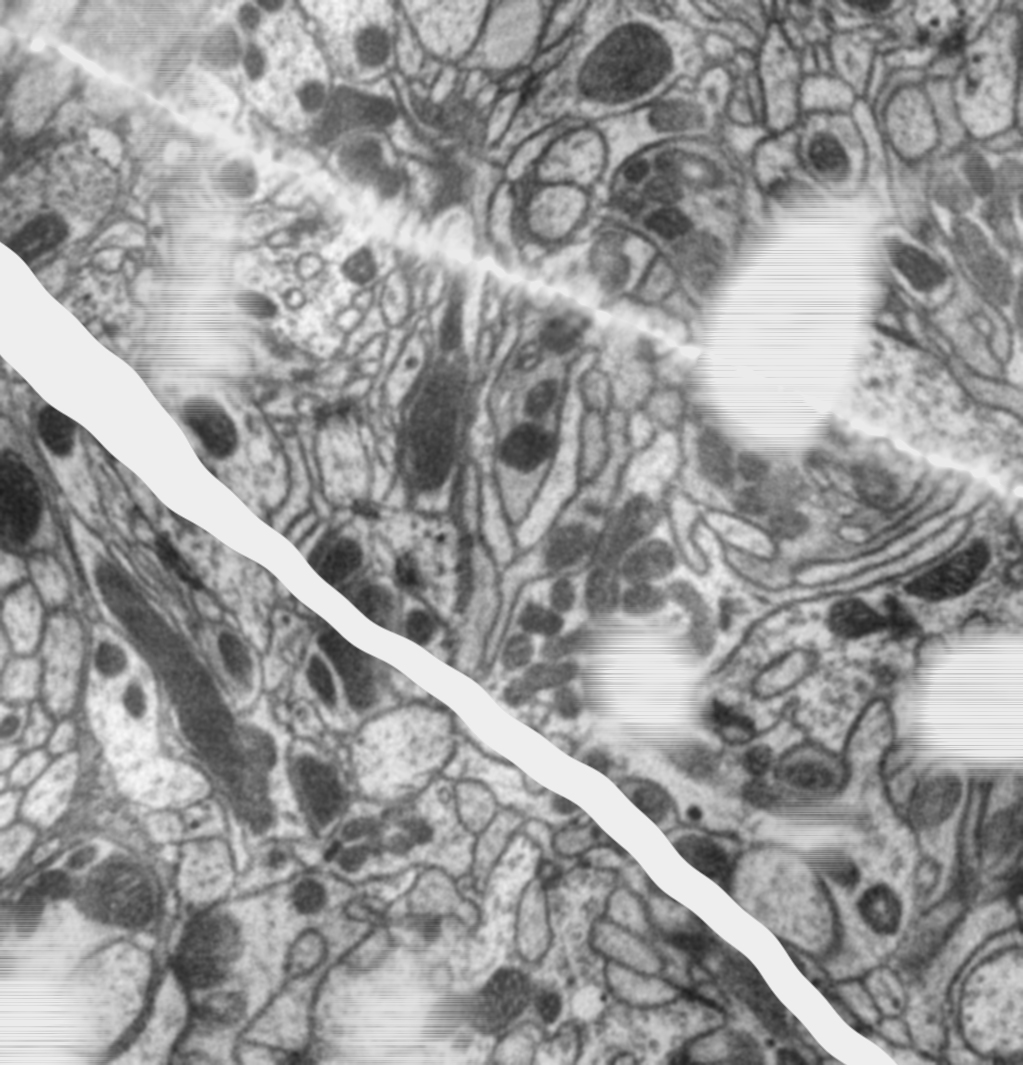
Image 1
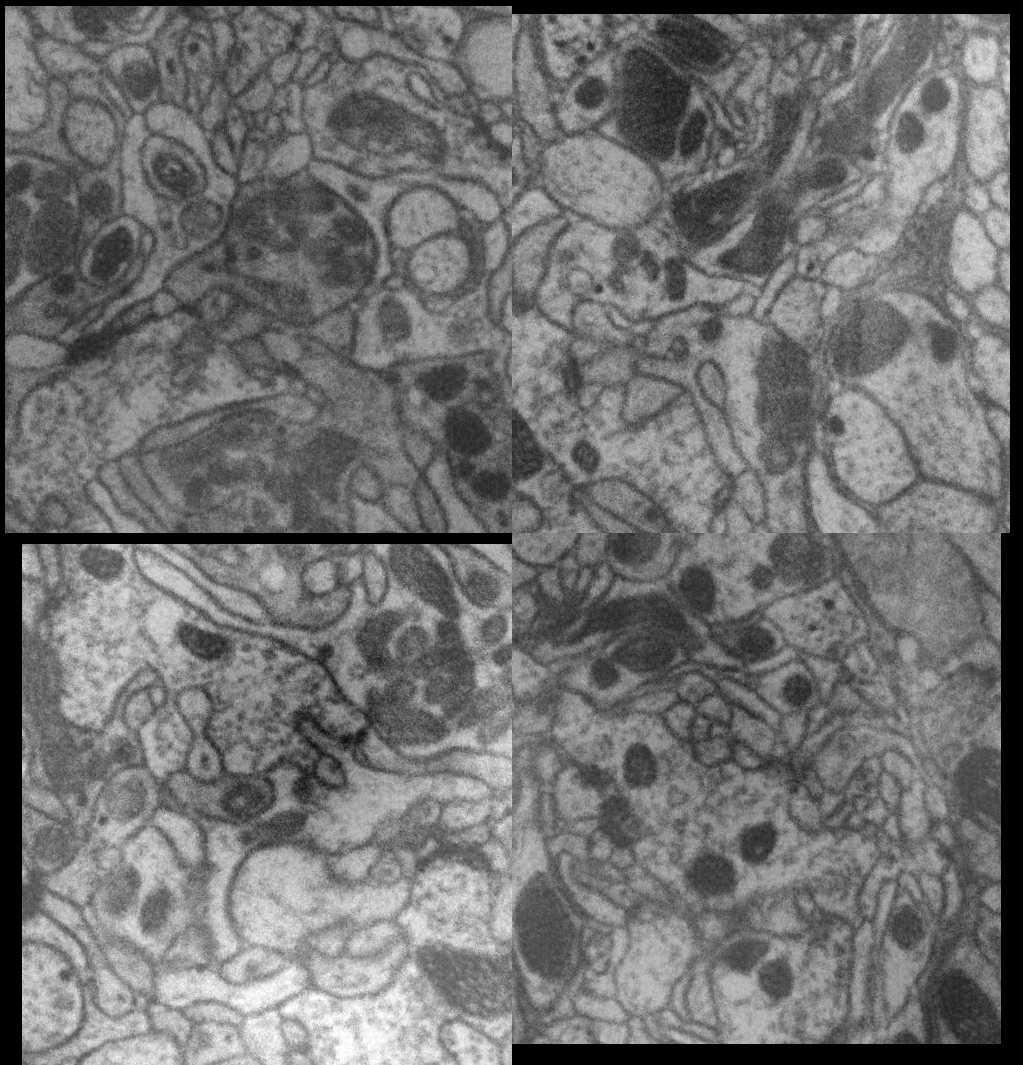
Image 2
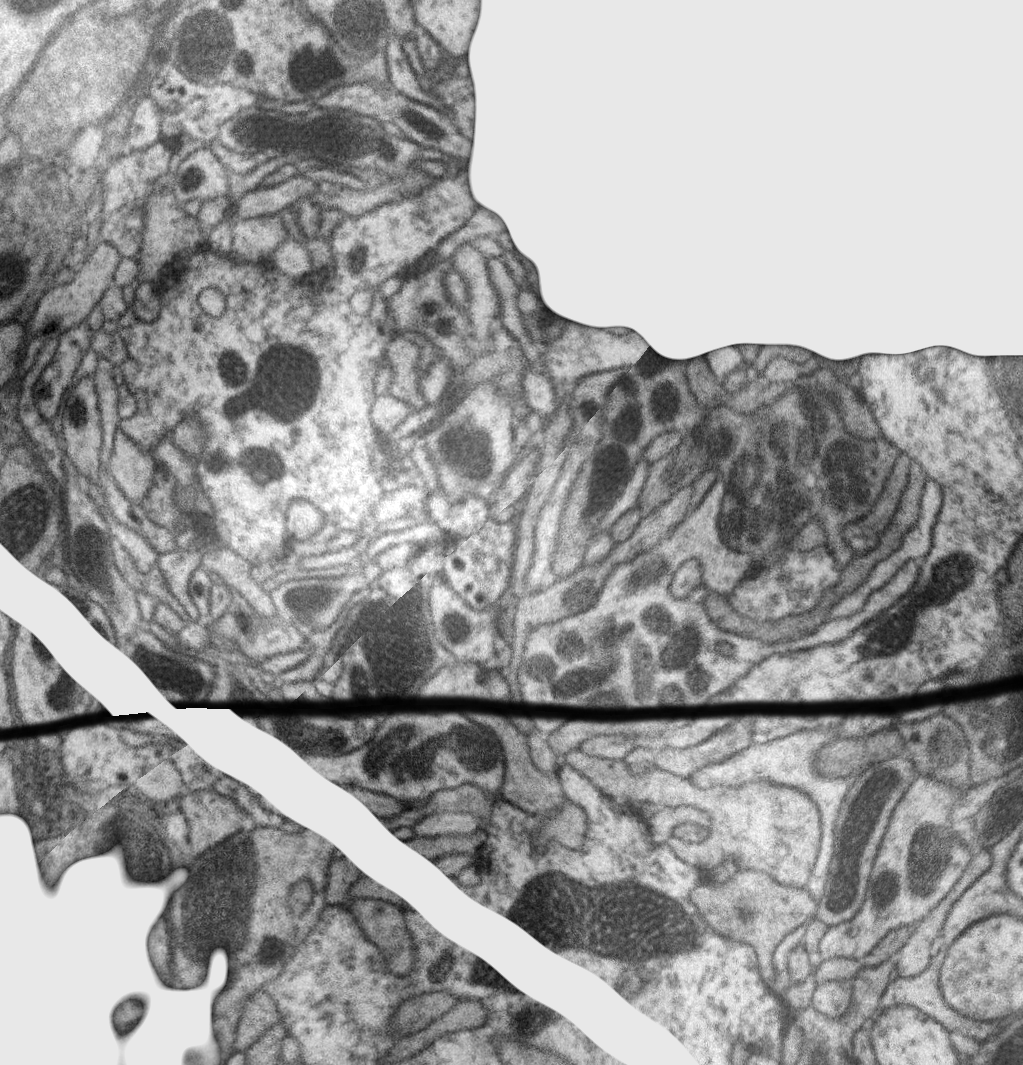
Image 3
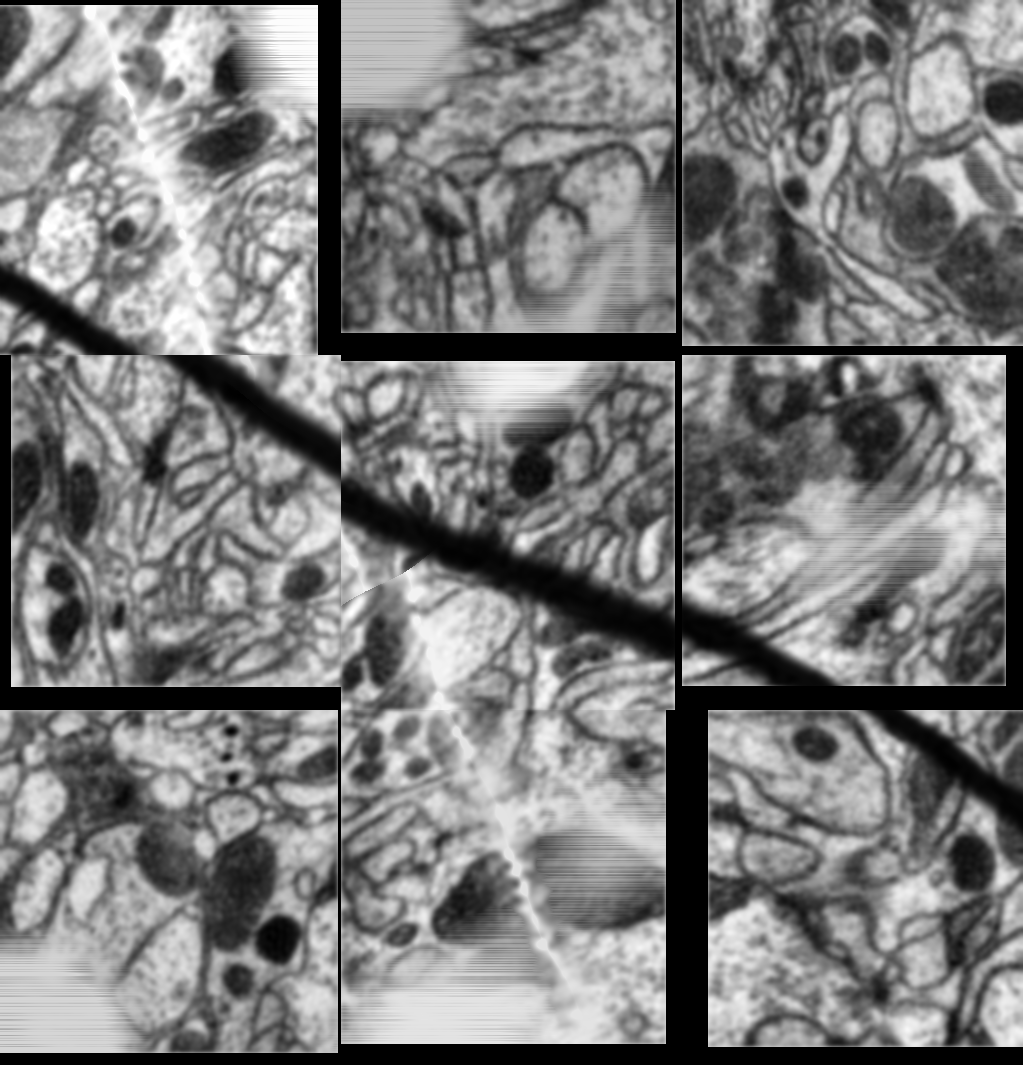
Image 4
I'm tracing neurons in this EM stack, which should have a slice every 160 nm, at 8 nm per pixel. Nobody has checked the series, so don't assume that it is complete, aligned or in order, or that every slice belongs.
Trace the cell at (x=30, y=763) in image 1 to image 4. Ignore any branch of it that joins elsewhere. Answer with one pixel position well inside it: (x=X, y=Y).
(x=1, y=786)

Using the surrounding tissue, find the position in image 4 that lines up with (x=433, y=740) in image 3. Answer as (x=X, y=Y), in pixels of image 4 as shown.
(x=413, y=732)

